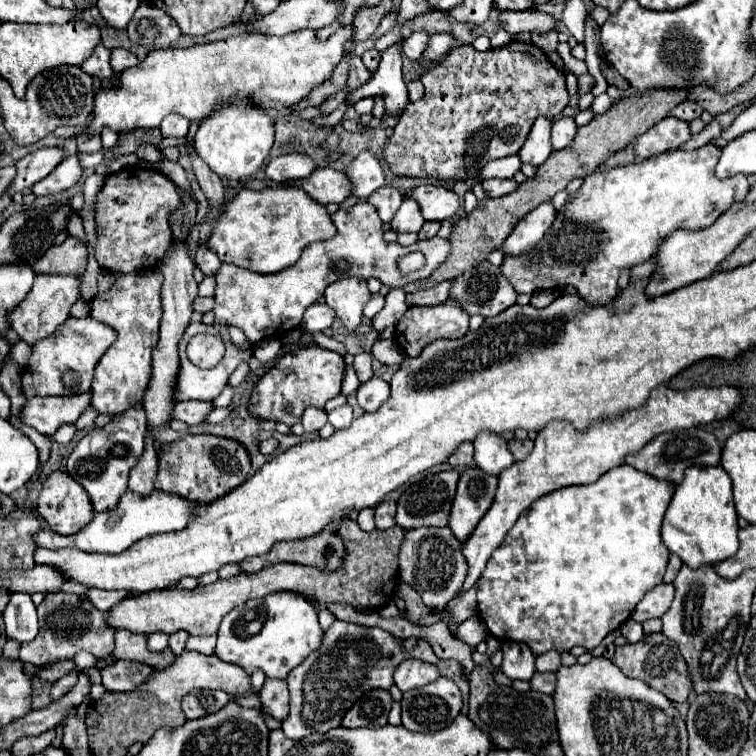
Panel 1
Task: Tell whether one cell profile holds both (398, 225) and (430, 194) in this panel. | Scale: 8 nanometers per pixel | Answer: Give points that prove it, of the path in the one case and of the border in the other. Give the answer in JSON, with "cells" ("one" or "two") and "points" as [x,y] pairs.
{"cells":"two","points":[[408,196],[416,200],[416,202],[418,202],[418,204],[421,206],[422,214],[424,215],[425,221]]}

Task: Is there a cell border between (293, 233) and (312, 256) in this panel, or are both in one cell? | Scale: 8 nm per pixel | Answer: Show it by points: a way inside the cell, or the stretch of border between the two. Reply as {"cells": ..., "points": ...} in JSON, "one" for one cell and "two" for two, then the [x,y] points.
{"cells":"two","points":[[254,272],[273,274],[287,270],[300,260],[306,246],[312,245],[312,242],[334,238],[337,230],[336,225],[332,222],[331,215]]}

